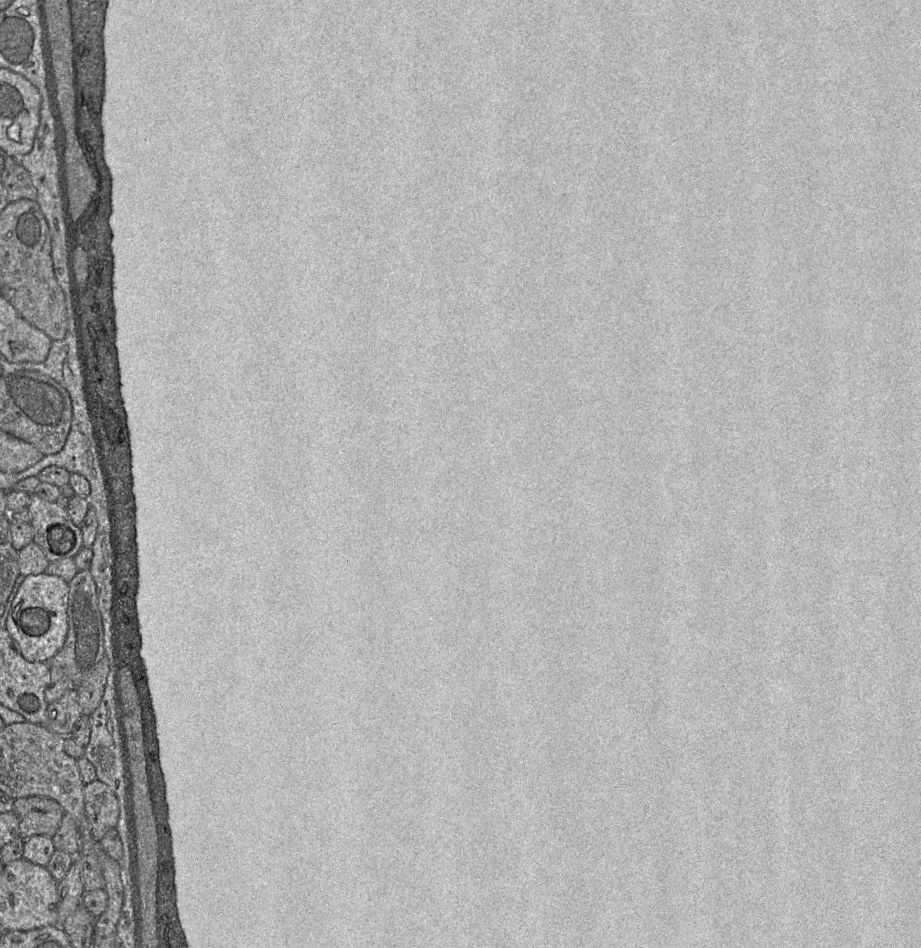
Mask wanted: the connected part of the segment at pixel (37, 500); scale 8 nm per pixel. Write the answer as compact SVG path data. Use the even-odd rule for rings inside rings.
M36 494L28 504L33 529L33 542L40 546L49 562L74 558L83 547L80 527L74 525L67 509Z

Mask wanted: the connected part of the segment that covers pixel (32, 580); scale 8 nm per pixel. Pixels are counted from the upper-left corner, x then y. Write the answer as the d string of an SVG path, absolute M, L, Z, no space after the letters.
M40 573L26 576L12 602L6 630L29 662L47 662L63 647L67 631L69 585L61 577Z

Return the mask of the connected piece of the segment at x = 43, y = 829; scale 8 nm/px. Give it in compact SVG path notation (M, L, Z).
M42 796L15 799L12 812L18 820L19 833L23 840L32 836L52 838L65 813L56 801Z

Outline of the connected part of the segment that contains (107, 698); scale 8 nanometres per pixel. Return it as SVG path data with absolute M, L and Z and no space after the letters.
M108 664L108 673L105 680L103 696L96 710L89 716L90 734L89 741L84 748L84 758L86 758L94 767L96 780L105 784L116 798L118 819L115 830L119 836L121 846L128 846L125 825L124 777L121 744L114 703L113 678L114 668L111 668L110 671L110 666Z

